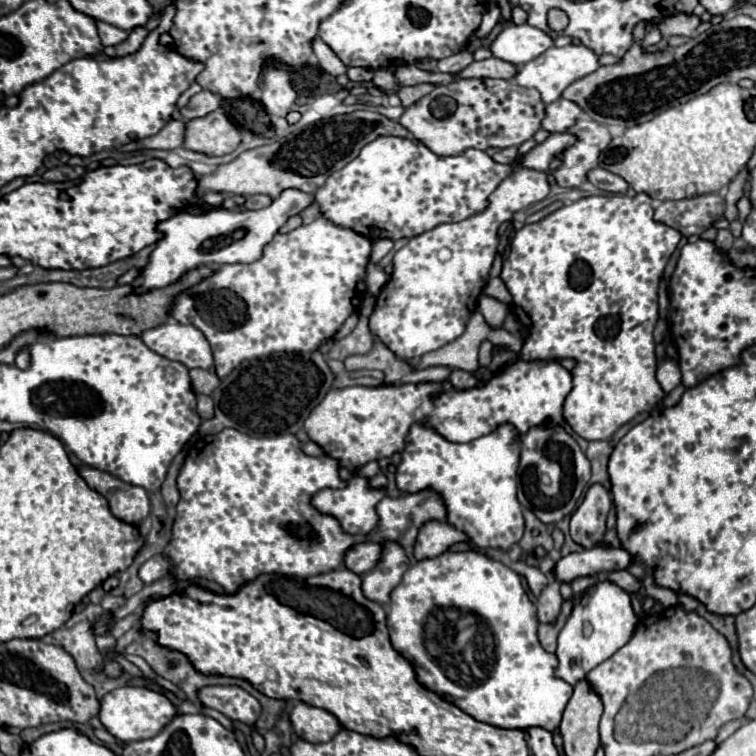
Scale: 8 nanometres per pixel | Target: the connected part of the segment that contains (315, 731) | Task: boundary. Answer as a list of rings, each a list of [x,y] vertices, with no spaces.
[[[296,703],[294,711],[290,713],[290,721],[294,731],[302,739],[318,741],[318,743],[330,741],[334,735],[338,735],[344,729],[342,723],[332,713],[328,713],[326,709],[312,707],[308,703]]]

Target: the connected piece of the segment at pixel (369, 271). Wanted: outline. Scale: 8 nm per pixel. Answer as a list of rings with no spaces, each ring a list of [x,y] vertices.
[[[368,263],[368,267],[366,267],[366,287],[368,287],[368,291],[372,295],[378,295],[386,281],[388,281],[388,273],[380,265]]]

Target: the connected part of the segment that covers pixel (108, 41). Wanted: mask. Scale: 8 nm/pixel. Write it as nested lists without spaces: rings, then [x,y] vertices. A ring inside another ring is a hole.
[[[98,21],[96,25],[98,25],[98,35],[100,35],[102,45],[118,45],[128,37],[126,31],[122,31],[114,25],[108,25],[108,23],[102,23],[102,21]]]

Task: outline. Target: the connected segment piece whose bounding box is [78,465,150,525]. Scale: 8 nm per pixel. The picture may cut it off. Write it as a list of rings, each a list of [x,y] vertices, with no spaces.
[[[80,465],[78,473],[92,489],[96,489],[100,495],[108,499],[110,509],[118,519],[138,525],[148,515],[150,501],[148,501],[146,489],[138,485],[130,485],[112,473],[106,473],[88,465]]]

